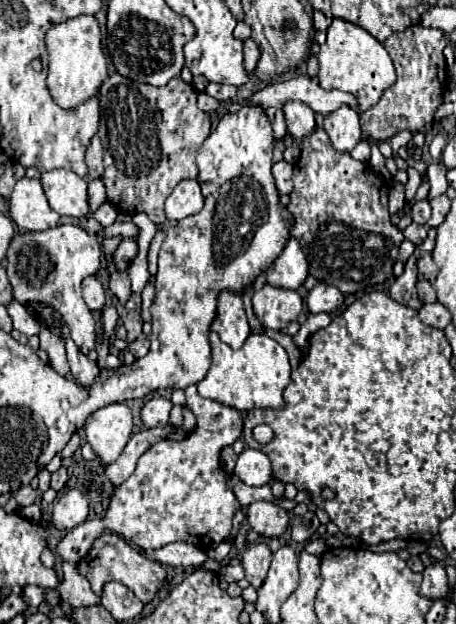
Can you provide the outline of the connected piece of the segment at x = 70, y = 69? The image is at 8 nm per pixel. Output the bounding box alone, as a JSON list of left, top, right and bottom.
[45,16,107,108]

